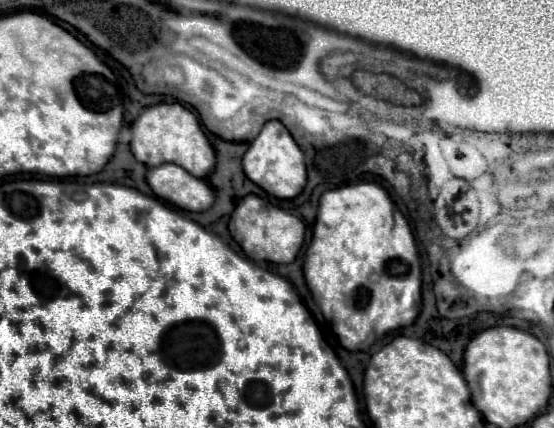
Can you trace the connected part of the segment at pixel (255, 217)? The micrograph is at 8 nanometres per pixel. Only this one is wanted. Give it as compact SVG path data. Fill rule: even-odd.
M249 194L243 198L241 204L231 214L229 224L233 240L243 248L243 252L255 260L255 262L275 262L275 264L289 264L295 260L297 252L301 250L303 238L305 238L305 226L299 218L293 214L271 206L261 204L261 198L255 194Z

